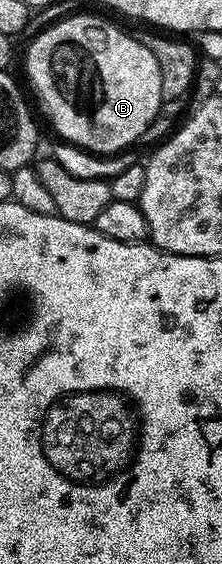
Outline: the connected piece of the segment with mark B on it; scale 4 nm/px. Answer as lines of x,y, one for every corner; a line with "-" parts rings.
66,16
63,20
55,22
51,28
46,28
30,44
30,49
26,52
26,76
30,79
32,87
38,91
38,100
42,103
42,108
46,111
46,116
50,119
50,124
59,132
63,141
72,145
77,145
93,154
118,154
129,149
130,144
134,144
150,127
154,124
154,119
158,116
158,111
164,105
162,94
162,79
160,78
160,66
152,54
152,50
145,43
142,44
134,36
129,36
122,28
117,28
114,24
109,24
106,20
101,20
98,16

